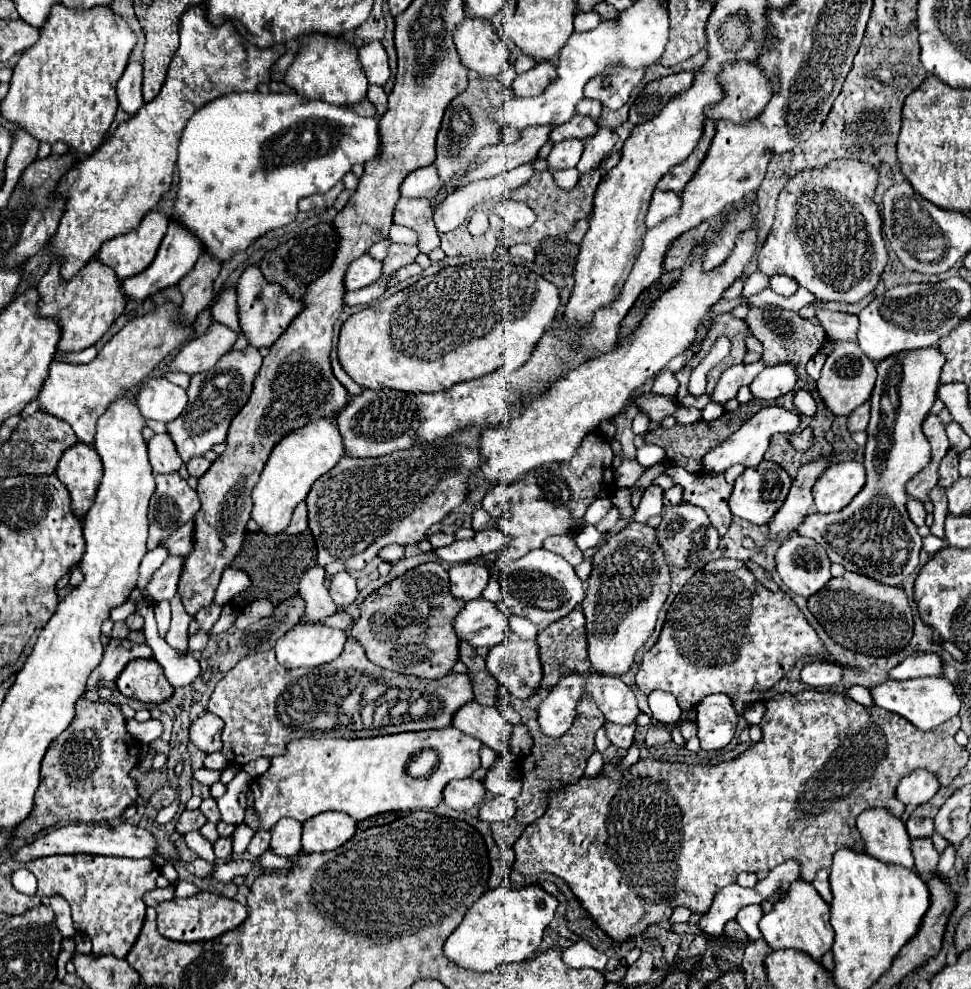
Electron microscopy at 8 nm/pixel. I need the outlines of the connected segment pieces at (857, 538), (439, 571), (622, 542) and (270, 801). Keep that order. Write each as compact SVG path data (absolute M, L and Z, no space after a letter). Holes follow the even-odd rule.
M934 347L896 353L878 363L878 379L870 397L872 417L866 429L866 485L840 513L808 513L800 529L794 529L796 535L818 541L830 561L844 565L846 571L862 573L886 585L902 585L918 567L922 539L906 513L906 483L930 461L930 443L922 433L922 421L936 401L942 365L944 355Z
M436 561L424 563L404 577L396 577L360 603L352 637L364 647L368 659L382 669L422 679L448 675L458 661L458 637L452 623L464 607L460 599L452 597L448 585L448 571Z
M630 523L598 549L592 561L588 591L582 601L588 633L588 657L600 675L622 675L636 651L654 633L658 611L670 591L670 569L650 525Z
M454 727L424 731L424 733L396 733L382 735L372 739L296 739L288 743L284 755L270 759L270 769L252 781L252 797L254 797L254 813L258 815L260 827L258 831L270 831L276 821L282 817L292 817L300 823L306 819L324 813L324 811L342 811L348 813L354 821L364 821L372 815L386 811L415 811L432 809L442 801L442 789L454 779L466 779L474 769L480 767L480 741L460 733ZM424 749L434 749L438 753L438 765L426 777L414 779L408 775L408 761Z

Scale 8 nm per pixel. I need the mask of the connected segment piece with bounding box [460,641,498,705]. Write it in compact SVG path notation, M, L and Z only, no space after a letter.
M466 641L460 643L460 661L468 667L474 701L480 705L492 705L492 701L496 701L498 681L488 673L484 659Z

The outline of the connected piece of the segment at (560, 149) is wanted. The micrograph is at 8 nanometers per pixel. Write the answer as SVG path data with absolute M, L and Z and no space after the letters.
M566 139L560 143L554 143L552 153L548 155L548 165L552 169L568 169L576 167L582 155L582 141L580 139Z

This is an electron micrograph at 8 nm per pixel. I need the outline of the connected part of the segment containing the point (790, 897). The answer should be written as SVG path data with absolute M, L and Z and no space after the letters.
M796 879L788 893L774 905L774 909L762 917L760 931L772 949L798 949L820 961L820 957L832 949L832 927L830 927L830 905L818 895L812 883Z

